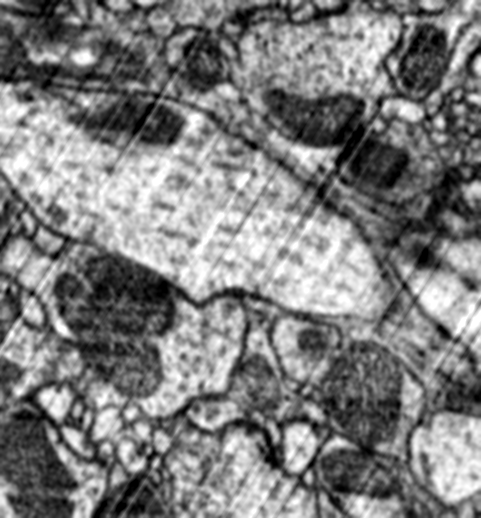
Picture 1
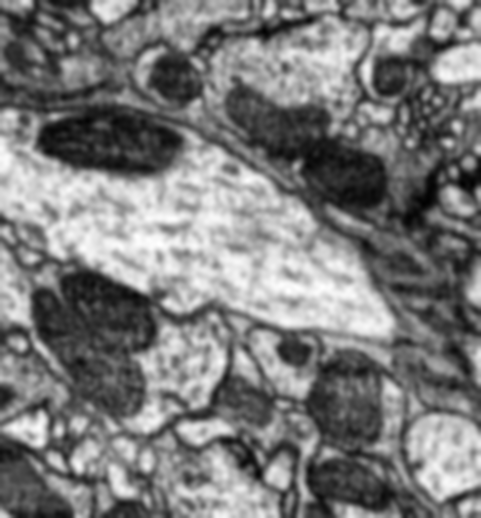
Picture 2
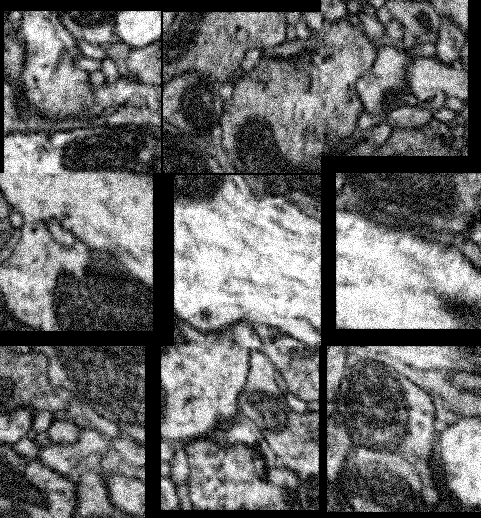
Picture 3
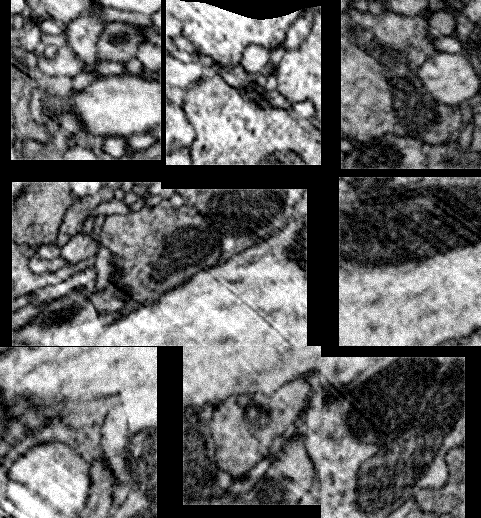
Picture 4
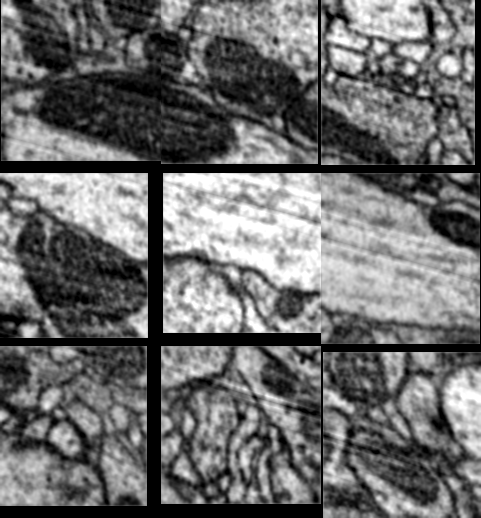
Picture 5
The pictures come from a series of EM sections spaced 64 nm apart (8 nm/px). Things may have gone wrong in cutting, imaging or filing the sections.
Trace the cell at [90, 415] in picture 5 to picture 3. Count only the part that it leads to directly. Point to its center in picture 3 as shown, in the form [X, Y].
[63, 432]

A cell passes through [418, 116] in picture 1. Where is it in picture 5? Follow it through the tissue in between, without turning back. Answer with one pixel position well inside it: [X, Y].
[347, 63]

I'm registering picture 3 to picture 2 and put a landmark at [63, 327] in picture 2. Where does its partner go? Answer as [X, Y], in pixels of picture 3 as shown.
[80, 317]

